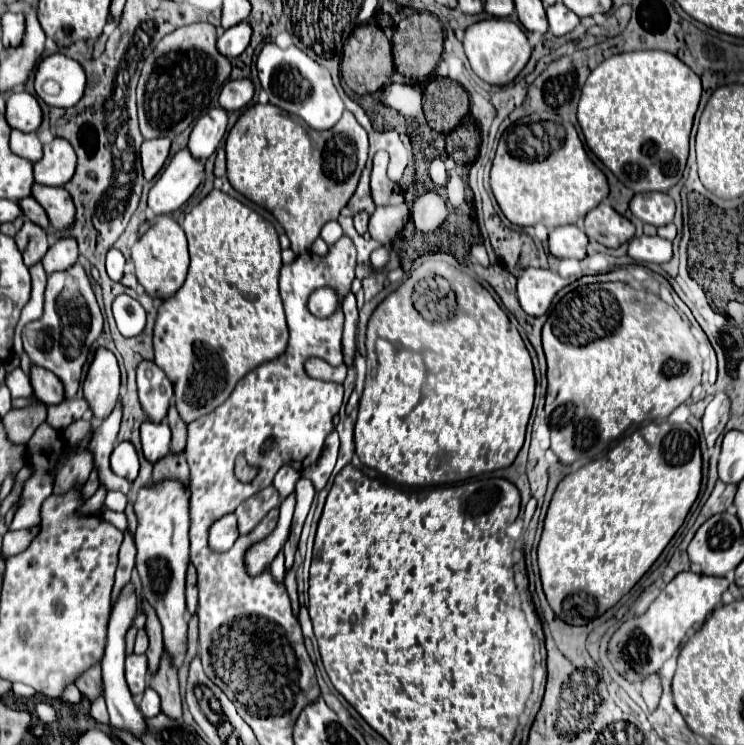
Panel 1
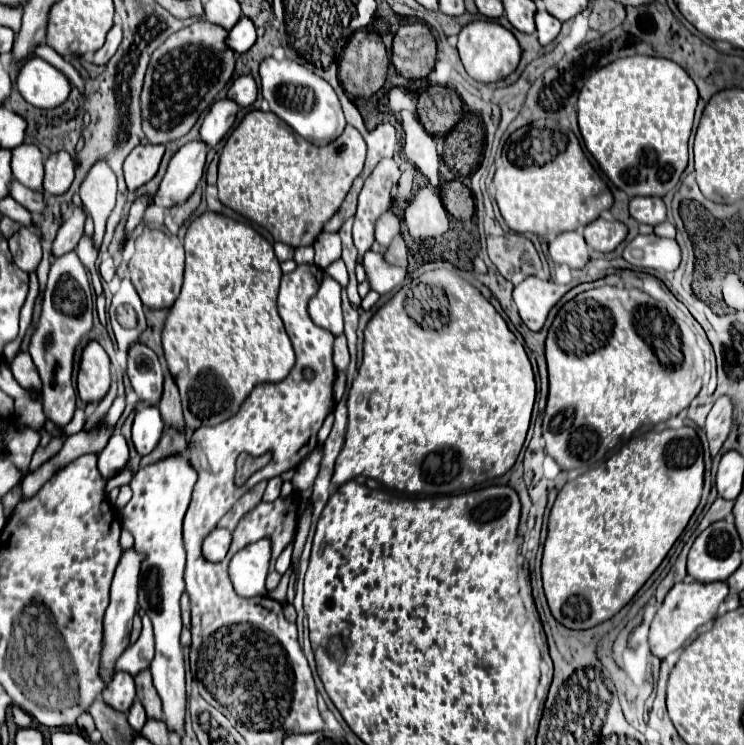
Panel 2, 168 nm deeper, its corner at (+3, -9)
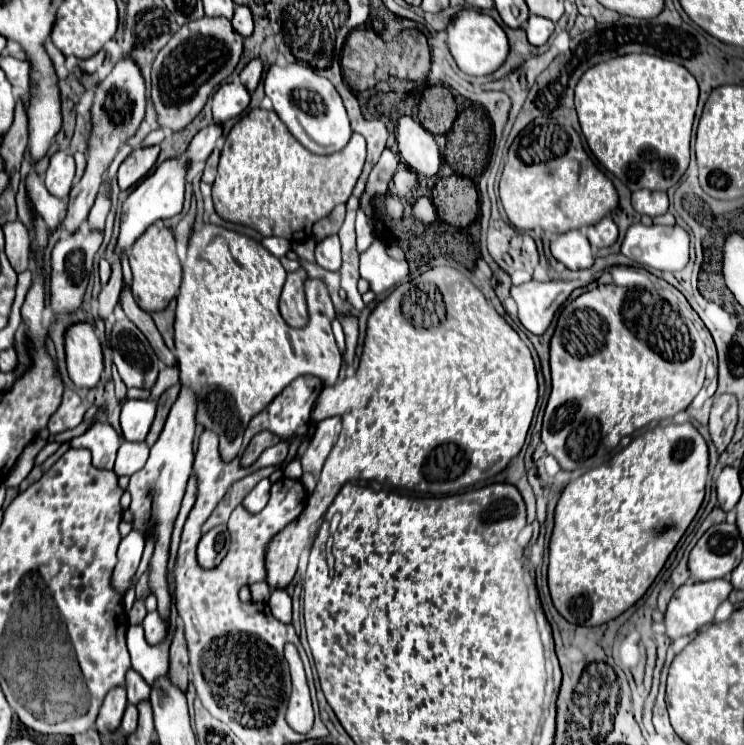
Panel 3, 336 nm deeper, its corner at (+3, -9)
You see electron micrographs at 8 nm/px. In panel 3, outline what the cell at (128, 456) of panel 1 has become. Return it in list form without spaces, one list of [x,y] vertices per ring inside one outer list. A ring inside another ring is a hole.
[[[99,422],[99,424],[93,424],[85,434],[73,438],[69,444],[73,448],[87,448],[93,454],[95,468],[113,470],[113,462],[121,444],[121,436],[111,424]]]

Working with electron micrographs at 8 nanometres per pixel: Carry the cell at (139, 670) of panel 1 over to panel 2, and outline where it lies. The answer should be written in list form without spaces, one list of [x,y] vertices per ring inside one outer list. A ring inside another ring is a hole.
[[[115,672],[109,686],[103,690],[103,700],[107,706],[119,712],[127,712],[129,706],[135,700],[135,682],[129,678],[129,674]]]

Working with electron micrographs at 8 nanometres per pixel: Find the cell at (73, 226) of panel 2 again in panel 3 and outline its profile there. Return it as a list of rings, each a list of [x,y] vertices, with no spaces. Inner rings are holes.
[[[119,60],[113,66],[113,70],[103,80],[99,80],[99,84],[97,84],[97,92],[95,92],[95,100],[93,100],[93,108],[91,108],[93,130],[87,136],[89,146],[91,146],[91,154],[87,158],[85,176],[71,188],[69,208],[67,208],[67,216],[63,222],[63,226],[69,234],[75,234],[83,226],[83,222],[87,220],[89,210],[97,198],[103,172],[107,170],[107,166],[113,160],[119,146],[123,146],[125,140],[135,134],[143,116],[145,116],[145,82],[143,82],[143,76],[141,76],[141,72],[133,60]]]

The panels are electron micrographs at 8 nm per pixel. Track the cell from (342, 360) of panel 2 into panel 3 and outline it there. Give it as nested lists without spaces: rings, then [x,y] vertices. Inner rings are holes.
[[[203,224],[189,240],[187,258],[183,264],[183,284],[177,294],[175,316],[175,356],[179,360],[181,386],[189,386],[197,398],[197,424],[219,434],[219,448],[223,460],[231,460],[239,454],[243,432],[249,420],[261,412],[291,380],[301,374],[319,376],[325,386],[333,386],[341,368],[341,352],[331,332],[331,320],[335,310],[327,294],[325,284],[319,279],[308,278],[305,296],[309,310],[309,326],[295,330],[279,314],[279,296],[285,282],[285,268],[279,258],[263,248],[257,240],[227,230],[215,224]]]

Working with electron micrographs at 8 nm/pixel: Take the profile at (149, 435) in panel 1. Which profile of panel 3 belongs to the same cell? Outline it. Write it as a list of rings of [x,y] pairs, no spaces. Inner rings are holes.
[[[127,400],[121,410],[121,430],[129,442],[145,442],[155,420],[155,400]]]

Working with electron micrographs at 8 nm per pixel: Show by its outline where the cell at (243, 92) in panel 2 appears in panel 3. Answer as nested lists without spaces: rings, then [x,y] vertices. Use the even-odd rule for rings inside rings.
[[[251,60],[251,62],[243,68],[243,72],[239,74],[239,80],[241,80],[241,84],[247,86],[249,92],[253,92],[253,90],[257,88],[259,80],[261,80],[261,72],[263,72],[261,60]]]

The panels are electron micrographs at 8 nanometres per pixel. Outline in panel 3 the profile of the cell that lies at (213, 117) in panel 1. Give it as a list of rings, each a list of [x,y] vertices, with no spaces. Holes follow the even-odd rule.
[[[239,82],[223,84],[213,96],[213,122],[225,124],[229,118],[237,118],[249,106],[251,94]]]

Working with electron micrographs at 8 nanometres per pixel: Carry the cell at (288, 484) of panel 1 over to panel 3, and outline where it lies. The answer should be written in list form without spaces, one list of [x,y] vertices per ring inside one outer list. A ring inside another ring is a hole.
[[[261,480],[249,494],[247,498],[243,500],[243,506],[249,510],[249,512],[259,512],[261,508],[267,506],[267,500],[269,500],[269,488],[271,488],[271,482],[269,480]]]

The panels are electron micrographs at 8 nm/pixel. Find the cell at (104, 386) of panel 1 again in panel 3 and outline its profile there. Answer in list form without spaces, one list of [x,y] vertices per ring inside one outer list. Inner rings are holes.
[[[73,324],[65,336],[69,378],[77,388],[95,388],[103,372],[103,352],[91,324]]]

